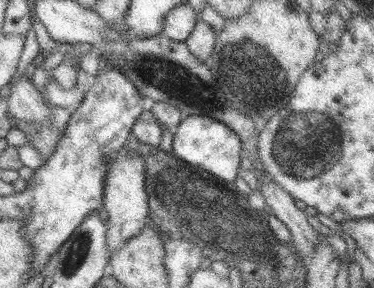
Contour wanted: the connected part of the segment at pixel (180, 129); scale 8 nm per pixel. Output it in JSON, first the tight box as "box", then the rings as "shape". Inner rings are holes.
{"box":[170,116,242,182],"shape":[[[188,116],[173,129],[174,138],[171,142],[170,154],[178,156],[178,159],[202,168],[206,172],[230,182],[230,180],[239,180],[239,160],[242,156],[242,145],[239,137],[228,127],[212,118],[204,116]]]}

